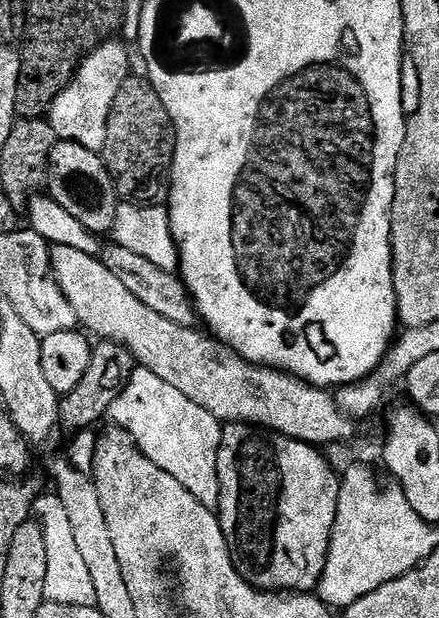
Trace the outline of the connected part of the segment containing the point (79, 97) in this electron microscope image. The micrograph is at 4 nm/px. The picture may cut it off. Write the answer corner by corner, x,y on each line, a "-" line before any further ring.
105,46
104,50
99,50
85,63
84,70
78,75
78,82
59,92
49,108
47,120
60,141
74,142
88,150
102,150
107,140
107,120
111,104
115,104
115,96
119,88
123,88
121,79
127,80
131,76
130,58
130,48
121,50
120,46

